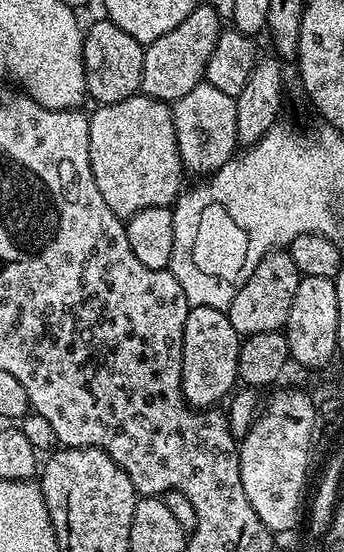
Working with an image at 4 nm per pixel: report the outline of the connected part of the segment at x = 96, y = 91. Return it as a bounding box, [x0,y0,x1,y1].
[81,18,145,105]

